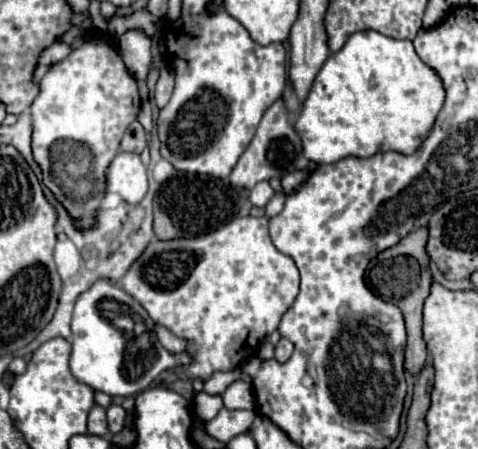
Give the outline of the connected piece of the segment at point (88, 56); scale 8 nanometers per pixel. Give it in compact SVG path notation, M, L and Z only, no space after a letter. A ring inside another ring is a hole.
M87 35L83 43L55 65L49 67L39 81L39 95L31 103L33 115L33 157L43 169L43 183L59 197L73 217L79 217L81 227L95 223L95 213L105 191L105 169L119 153L119 143L125 129L139 113L139 91L135 77L127 71L117 47L105 35Z

